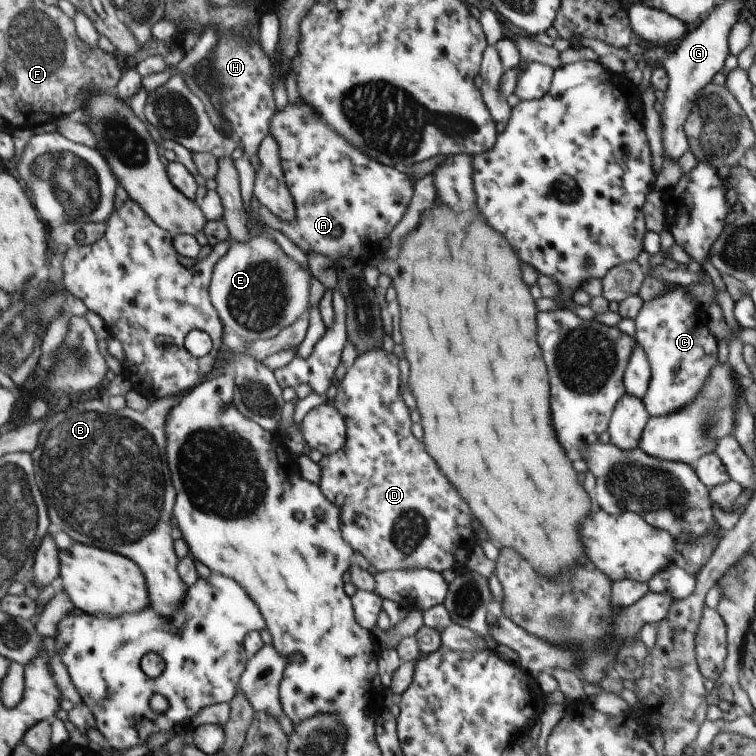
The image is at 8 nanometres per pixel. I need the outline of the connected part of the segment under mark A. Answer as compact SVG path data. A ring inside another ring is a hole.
M303 99L287 103L284 108L272 114L268 134L279 144L280 166L283 168L285 186L295 200L296 216L290 224L278 223L267 210L258 215L269 229L283 233L301 252L317 253L328 257L331 262L349 258L362 265L377 256L381 242L401 226L409 202L413 202L413 186L406 174L394 167L385 166L370 159L363 151L354 147L341 133L326 123L314 108Z

